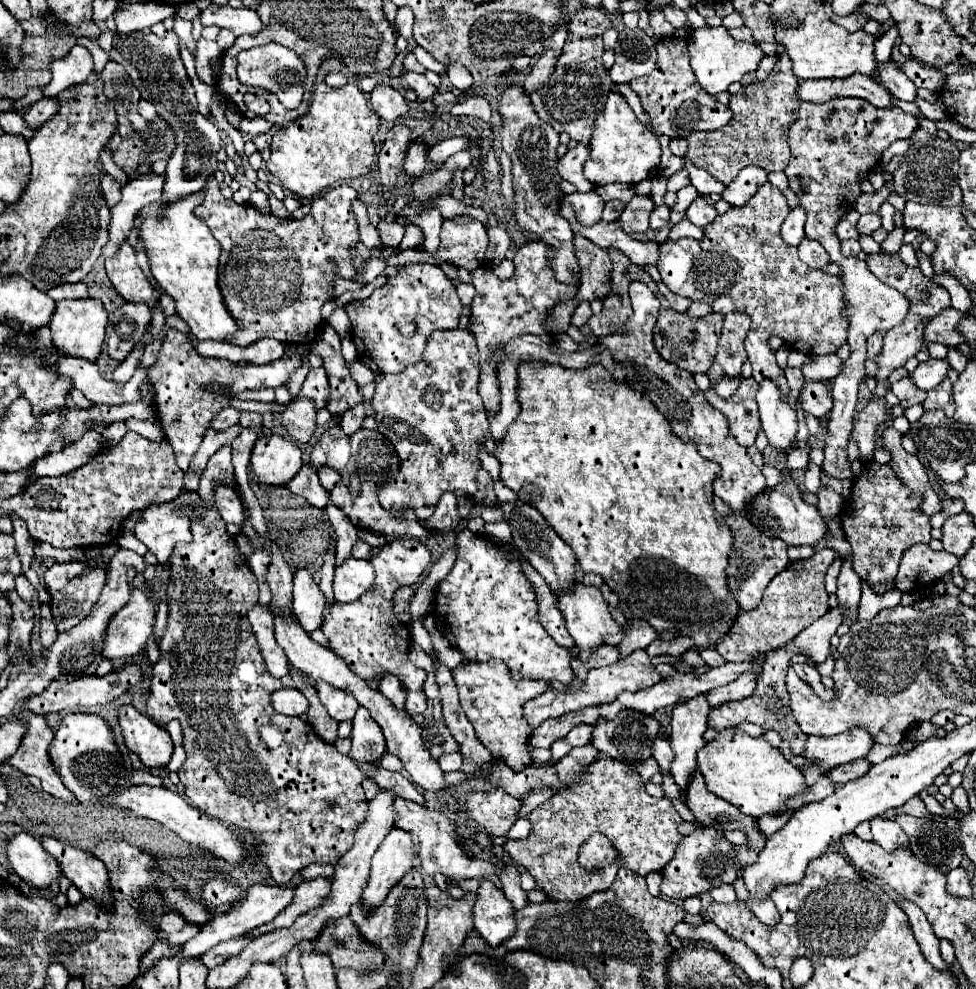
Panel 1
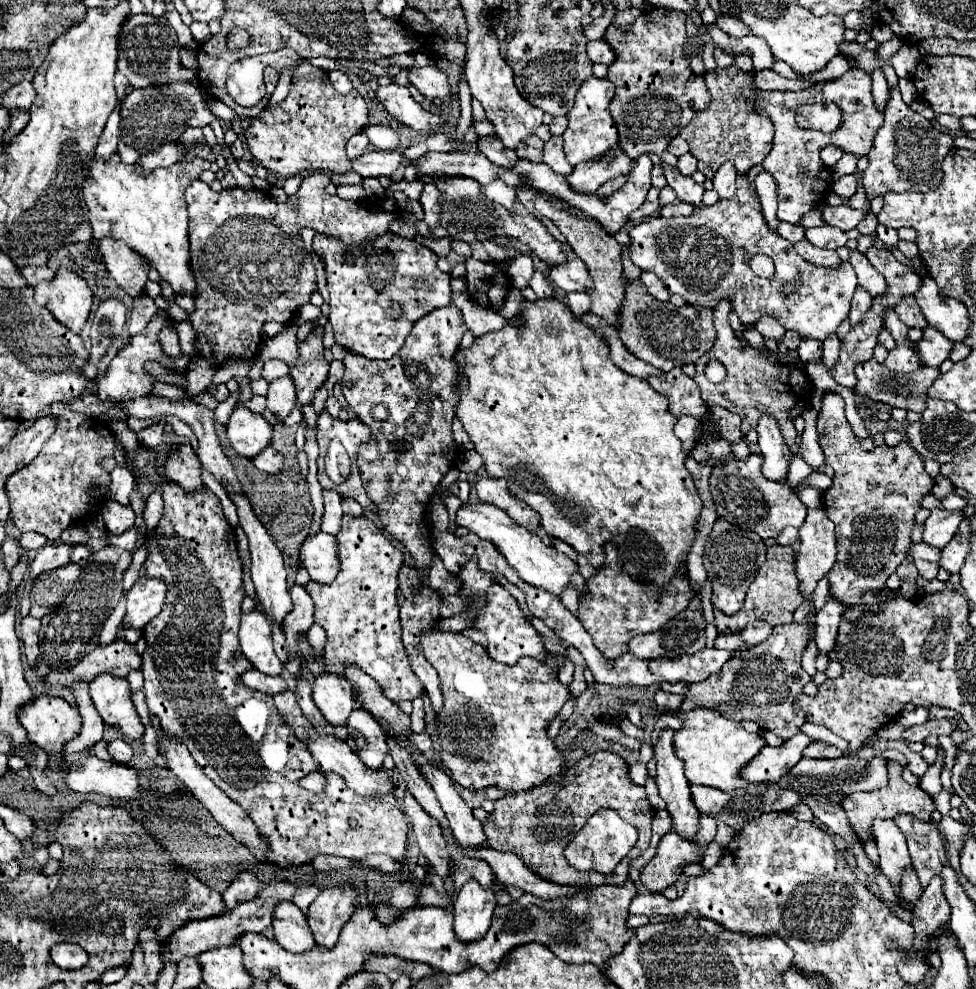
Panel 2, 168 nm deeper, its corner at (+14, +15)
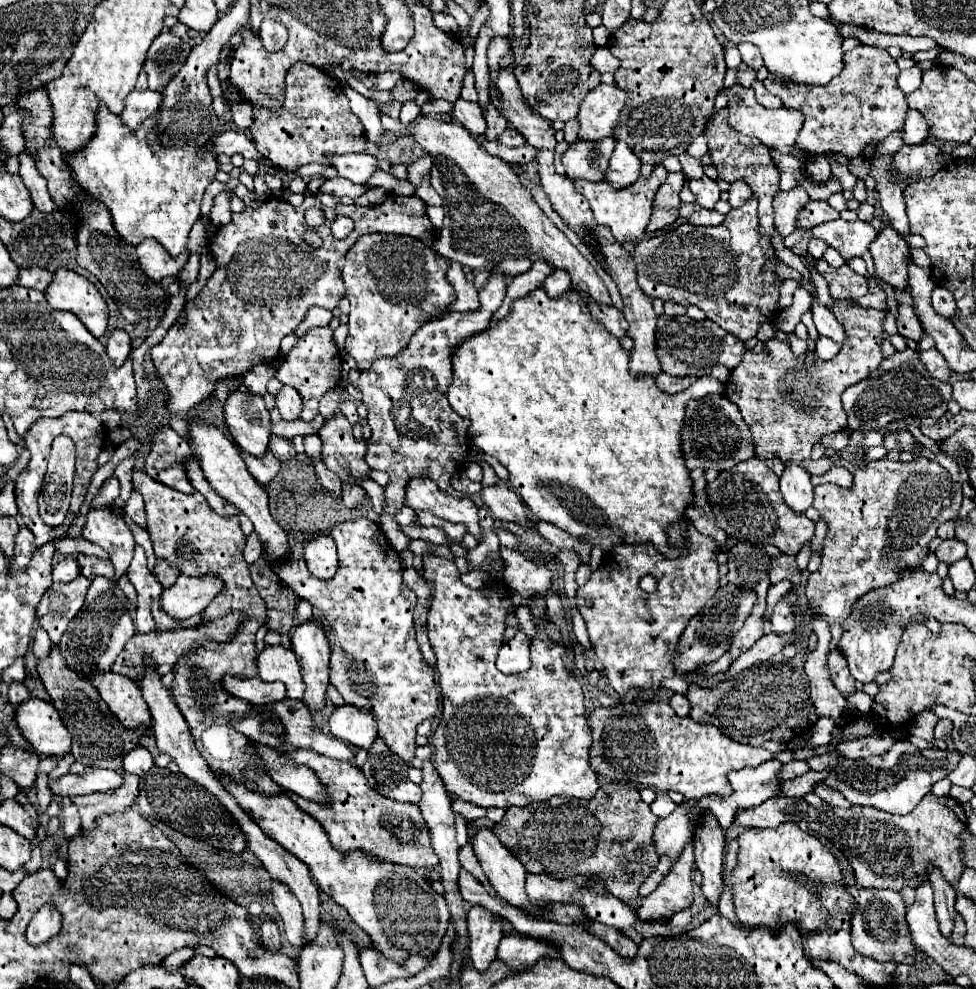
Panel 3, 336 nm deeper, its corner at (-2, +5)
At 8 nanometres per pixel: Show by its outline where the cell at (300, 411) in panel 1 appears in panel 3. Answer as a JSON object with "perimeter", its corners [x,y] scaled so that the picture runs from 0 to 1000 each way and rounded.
{"perimeter":[[[289,390],[283,398],[283,413],[291,425],[305,425],[309,417],[309,402],[299,390]]]}

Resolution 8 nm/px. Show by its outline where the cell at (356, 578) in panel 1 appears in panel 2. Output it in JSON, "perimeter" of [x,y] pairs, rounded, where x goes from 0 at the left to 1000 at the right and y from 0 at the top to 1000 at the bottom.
{"perimeter":[[[324,538],[322,542],[318,542],[309,548],[307,568],[320,586],[338,590],[348,576],[348,566],[344,564],[344,558],[346,556],[344,556],[342,542]]]}

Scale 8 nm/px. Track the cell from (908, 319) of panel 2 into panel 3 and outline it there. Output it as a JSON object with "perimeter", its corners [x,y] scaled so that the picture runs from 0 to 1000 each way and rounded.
{"perimeter":[[[922,297],[920,301],[920,322],[918,322],[918,328],[920,328],[920,336],[924,340],[930,340],[939,346],[943,346],[943,342],[949,340],[949,334],[941,322],[941,317],[936,315],[936,307],[934,307],[934,301],[930,297]]]}

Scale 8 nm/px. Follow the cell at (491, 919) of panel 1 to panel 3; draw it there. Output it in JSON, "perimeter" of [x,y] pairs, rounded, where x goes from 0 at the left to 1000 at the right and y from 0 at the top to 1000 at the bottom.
{"perimeter":[[[484,916],[480,922],[482,971],[490,983],[496,983],[508,969],[508,959],[516,946],[516,928],[500,922],[494,916]]]}

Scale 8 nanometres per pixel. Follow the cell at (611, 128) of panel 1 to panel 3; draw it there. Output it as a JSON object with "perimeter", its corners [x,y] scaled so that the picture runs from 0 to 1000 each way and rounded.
{"perimeter":[[[611,87],[594,107],[594,133],[592,142],[617,144],[621,140],[631,142],[629,129],[633,115],[641,105],[641,95],[633,87]]]}

